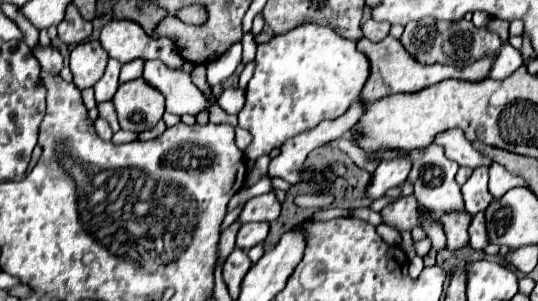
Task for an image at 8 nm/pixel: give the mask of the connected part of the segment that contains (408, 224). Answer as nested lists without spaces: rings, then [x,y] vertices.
[[[408,195],[408,197],[400,197],[392,203],[388,203],[382,211],[380,211],[382,219],[386,225],[396,227],[398,231],[412,231],[414,227],[422,227],[426,221],[440,221],[440,213],[436,211],[420,211],[418,201]]]

